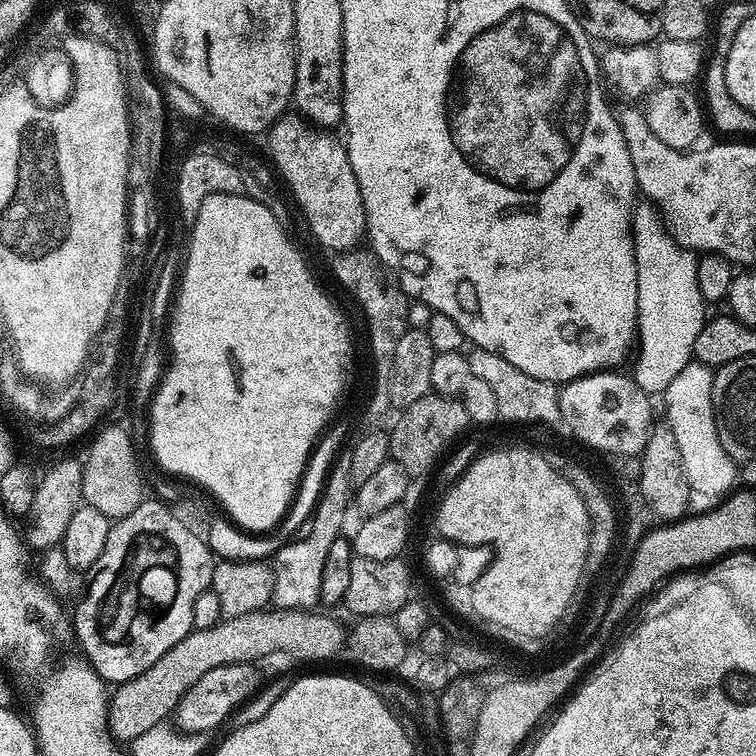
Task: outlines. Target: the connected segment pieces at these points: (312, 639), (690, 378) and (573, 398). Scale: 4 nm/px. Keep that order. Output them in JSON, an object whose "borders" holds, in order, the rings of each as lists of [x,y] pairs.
{"borders":[[[[261,610],[229,620],[222,618],[206,630],[193,628],[186,638],[182,638],[182,642],[174,642],[174,646],[170,646],[170,650],[166,650],[166,654],[162,654],[154,666],[142,670],[142,674],[130,678],[125,684],[115,685],[108,702],[108,731],[116,742],[131,742],[138,738],[138,734],[146,734],[146,730],[165,723],[175,713],[182,694],[186,694],[186,690],[190,690],[198,678],[203,678],[208,671],[218,666],[252,664],[275,652],[285,652],[296,660],[328,660],[342,652],[345,644],[345,625],[340,625],[332,616],[323,616],[320,610]]],[[[695,360],[682,368],[667,390],[662,394],[666,404],[667,427],[677,439],[682,456],[683,470],[693,495],[721,499],[738,480],[737,463],[729,458],[717,434],[716,416],[713,414],[713,369]]],[[[605,370],[603,372],[589,372],[587,376],[579,376],[569,384],[559,389],[560,411],[568,421],[568,425],[575,433],[589,441],[592,446],[614,446],[615,448],[640,448],[644,443],[644,432],[651,434],[654,427],[652,421],[652,404],[649,393],[636,385],[631,375],[623,376],[620,370]]]]}

